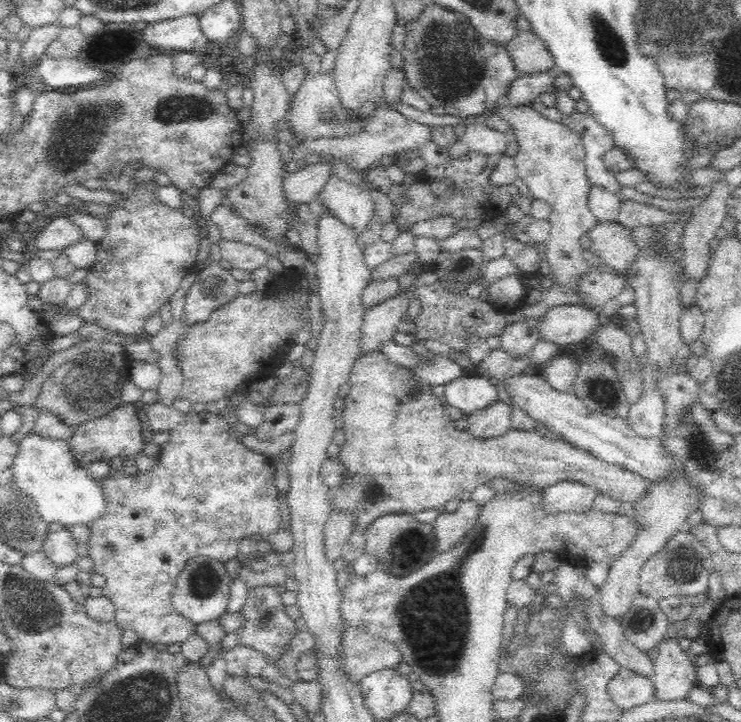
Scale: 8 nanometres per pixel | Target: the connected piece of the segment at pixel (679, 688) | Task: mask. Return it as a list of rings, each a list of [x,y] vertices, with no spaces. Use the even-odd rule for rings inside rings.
[[[678,637],[661,641],[651,677],[654,699],[660,702],[685,700],[696,687],[696,671],[692,657],[679,645]]]

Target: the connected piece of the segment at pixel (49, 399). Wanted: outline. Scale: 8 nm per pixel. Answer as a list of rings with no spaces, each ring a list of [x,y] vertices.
[[[96,348],[72,362],[61,364],[40,387],[38,396],[30,408],[50,412],[63,424],[77,427],[85,422],[100,418],[121,404],[124,381],[129,377],[126,350],[108,354]]]

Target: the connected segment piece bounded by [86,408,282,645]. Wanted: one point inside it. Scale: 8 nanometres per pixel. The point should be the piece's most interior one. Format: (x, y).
(207, 492)

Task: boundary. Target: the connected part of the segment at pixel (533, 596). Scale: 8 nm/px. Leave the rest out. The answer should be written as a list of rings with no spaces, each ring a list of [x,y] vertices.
[[[512,580],[508,586],[506,603],[510,609],[526,610],[530,617],[538,615],[547,606],[547,597],[550,594],[557,595],[557,584],[554,581],[544,584],[542,590],[534,590],[526,580]]]

